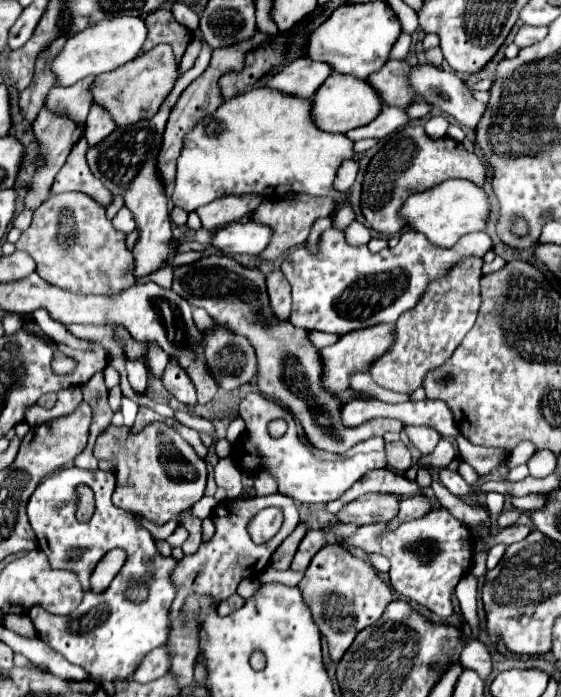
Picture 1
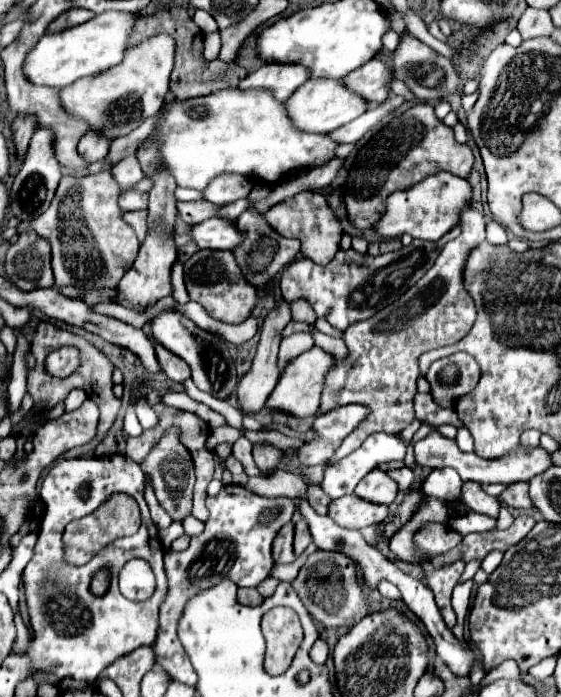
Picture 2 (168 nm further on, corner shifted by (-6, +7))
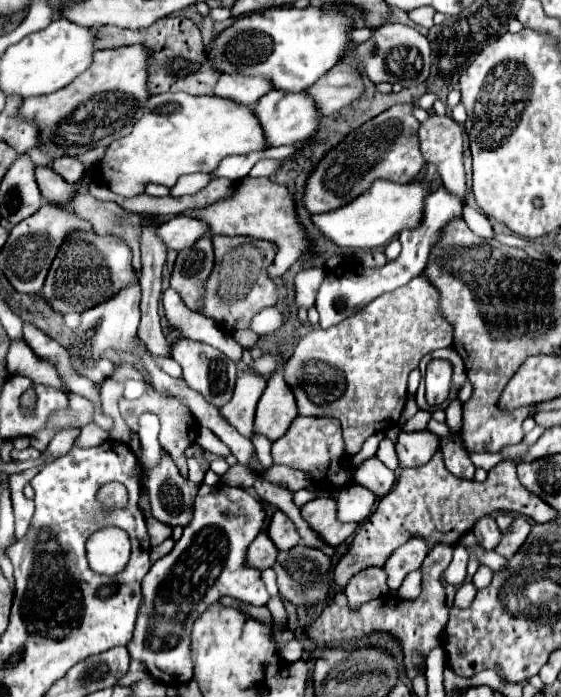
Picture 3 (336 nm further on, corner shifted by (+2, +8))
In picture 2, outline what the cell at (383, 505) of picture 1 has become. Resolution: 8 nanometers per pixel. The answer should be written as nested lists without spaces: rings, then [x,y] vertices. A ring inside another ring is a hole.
[[[346,495],[330,503],[328,515],[346,529],[362,529],[372,523],[382,523],[390,515],[388,509],[388,505],[362,501],[358,495]]]

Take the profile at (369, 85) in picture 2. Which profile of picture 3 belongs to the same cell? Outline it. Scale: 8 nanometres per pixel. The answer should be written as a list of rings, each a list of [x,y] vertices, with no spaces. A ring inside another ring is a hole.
[[[350,64],[332,66],[330,72],[320,76],[310,88],[306,88],[306,94],[314,100],[320,116],[330,116],[338,112],[340,108],[356,100],[362,92],[362,80],[356,68]]]

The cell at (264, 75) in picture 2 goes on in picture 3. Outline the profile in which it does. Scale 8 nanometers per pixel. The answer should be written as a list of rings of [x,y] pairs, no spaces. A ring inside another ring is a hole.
[[[226,74],[218,78],[212,90],[214,96],[234,100],[240,106],[248,106],[248,108],[252,108],[254,102],[258,102],[260,96],[264,96],[266,92],[270,92],[268,80],[262,80],[258,76],[250,78],[250,76],[226,76]]]

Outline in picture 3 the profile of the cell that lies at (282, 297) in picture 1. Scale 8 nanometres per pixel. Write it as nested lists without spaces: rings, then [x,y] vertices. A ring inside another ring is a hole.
[[[246,370],[246,372],[238,374],[234,398],[230,400],[230,404],[226,404],[220,410],[222,418],[246,438],[252,436],[256,402],[262,396],[264,388],[266,388],[266,378],[260,374],[254,374],[252,370]]]

